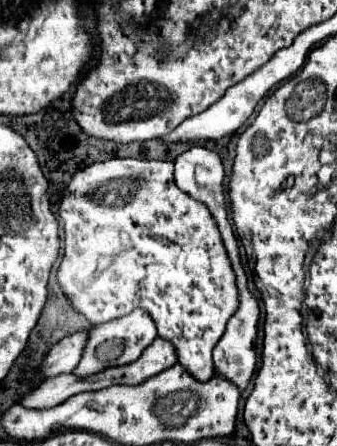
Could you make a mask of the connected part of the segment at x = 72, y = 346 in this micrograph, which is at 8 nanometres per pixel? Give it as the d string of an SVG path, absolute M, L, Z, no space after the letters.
M91 328L79 330L75 334L65 336L63 340L59 340L43 360L43 366L41 366L43 376L51 378L51 376L73 372L73 368L79 364L79 360L83 356L89 334L91 334Z

